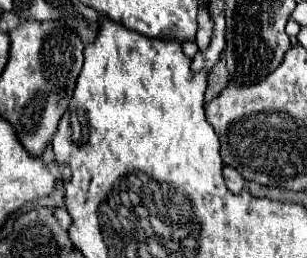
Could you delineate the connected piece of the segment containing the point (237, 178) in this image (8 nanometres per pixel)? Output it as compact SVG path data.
M223 167L223 179L225 179L225 185L231 193L239 193L245 187L245 179L231 167Z

